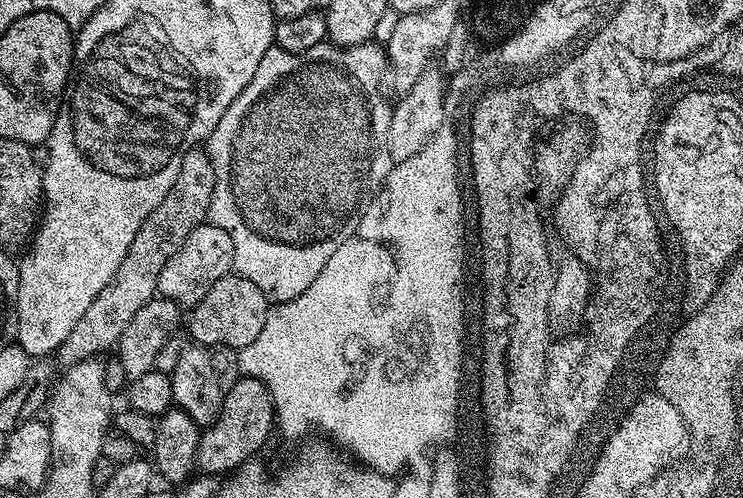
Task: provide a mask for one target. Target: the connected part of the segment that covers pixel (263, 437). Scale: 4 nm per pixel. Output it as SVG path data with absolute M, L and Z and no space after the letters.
M244 376L226 394L226 402L215 422L201 431L196 468L205 476L220 478L231 474L255 457L252 455L267 442L271 432L274 432L274 413L270 394L261 380Z

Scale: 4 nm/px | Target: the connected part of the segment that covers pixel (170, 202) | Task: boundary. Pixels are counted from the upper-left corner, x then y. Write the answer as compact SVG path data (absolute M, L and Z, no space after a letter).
M197 146L182 158L182 170L178 170L178 178L174 178L174 186L170 186L166 198L158 202L154 214L142 222L142 230L134 234L134 242L130 242L130 250L126 250L126 258L122 258L122 266L114 273L114 278L106 282L102 294L90 302L86 314L78 318L74 330L70 330L70 338L62 342L58 350L59 363L71 366L87 360L99 357L99 352L107 348L115 349L122 338L122 330L126 330L134 314L146 306L157 295L158 274L162 274L162 266L190 238L190 234L199 224L209 219L208 211L210 202L214 196L214 166L210 162L207 151Z

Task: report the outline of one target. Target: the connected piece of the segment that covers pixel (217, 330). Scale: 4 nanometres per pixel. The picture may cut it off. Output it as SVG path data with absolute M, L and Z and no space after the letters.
M229 274L218 278L218 282L214 282L214 286L210 286L206 298L202 298L202 302L198 302L195 308L191 309L189 318L186 320L186 328L188 324L188 332L191 343L201 344L202 346L210 346L211 348L231 348L239 350L250 346L250 342L254 342L254 338L258 338L258 333L262 331L262 325L266 322L266 314L270 307L270 302L262 294L262 290L258 290L258 286L254 286L254 282L250 282L245 276L239 274Z

